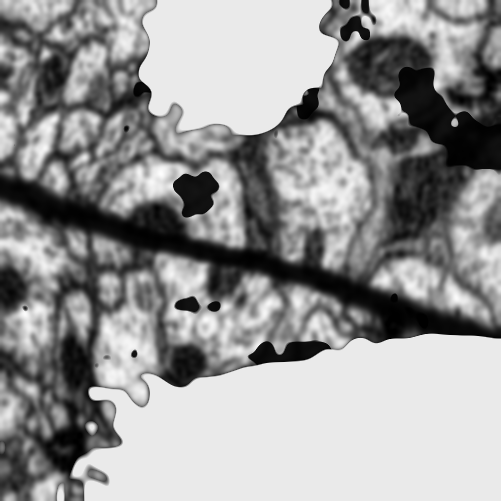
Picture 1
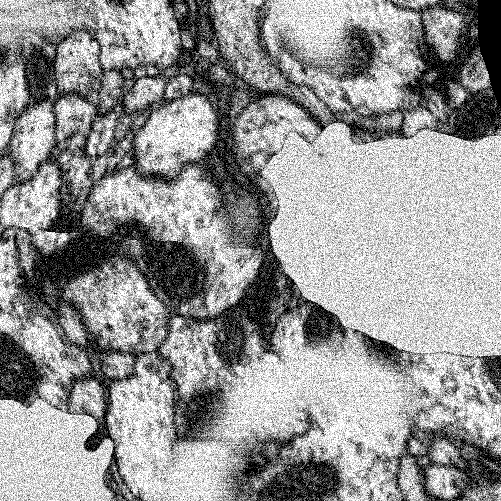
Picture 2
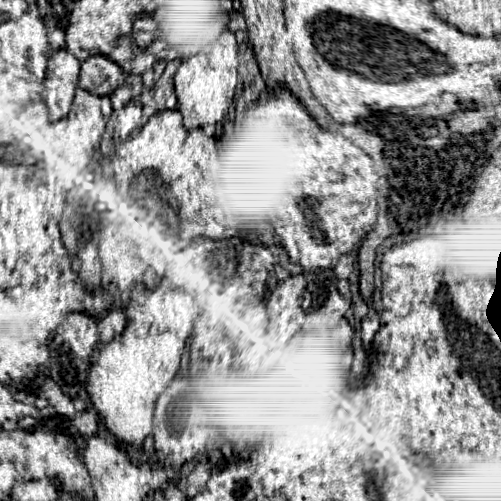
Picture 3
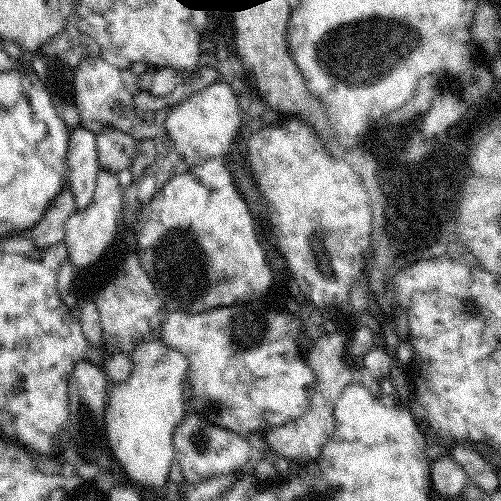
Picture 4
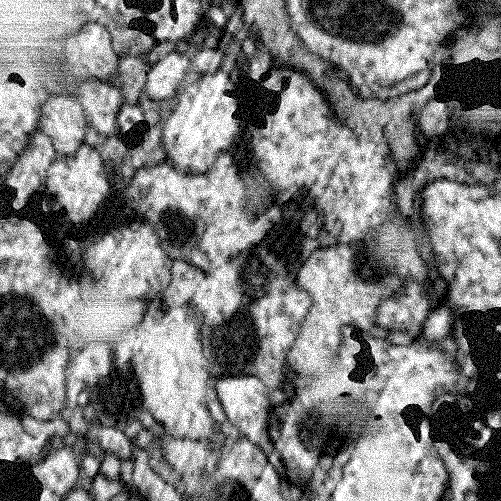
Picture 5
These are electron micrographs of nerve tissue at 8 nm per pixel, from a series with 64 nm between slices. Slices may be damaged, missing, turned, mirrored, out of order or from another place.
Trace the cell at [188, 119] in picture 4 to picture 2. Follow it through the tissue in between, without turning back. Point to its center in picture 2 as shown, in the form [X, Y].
[179, 132]

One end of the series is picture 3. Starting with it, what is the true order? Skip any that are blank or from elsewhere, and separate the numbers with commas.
3, 4, 1, 2, 5

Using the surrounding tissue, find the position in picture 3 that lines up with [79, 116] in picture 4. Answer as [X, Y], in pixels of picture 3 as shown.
[66, 45]

